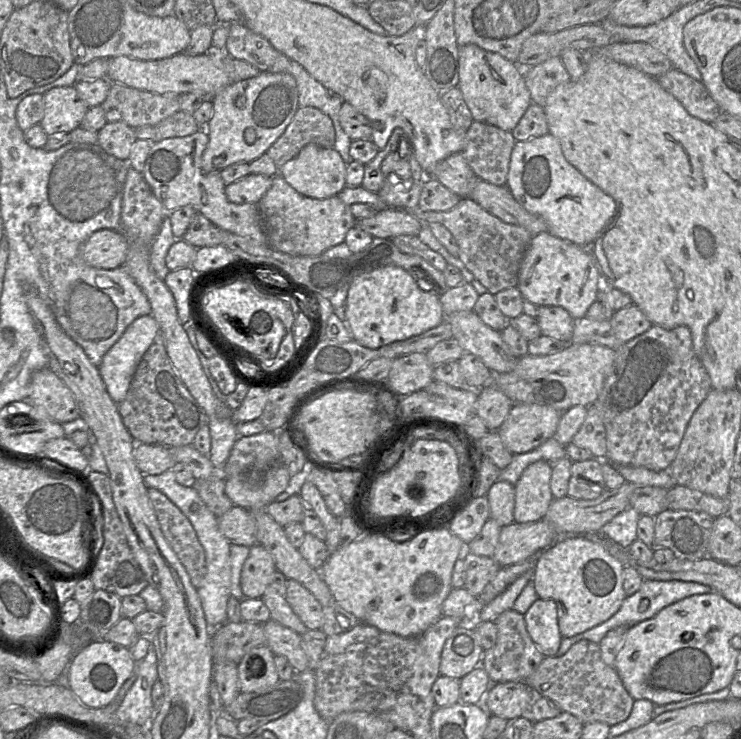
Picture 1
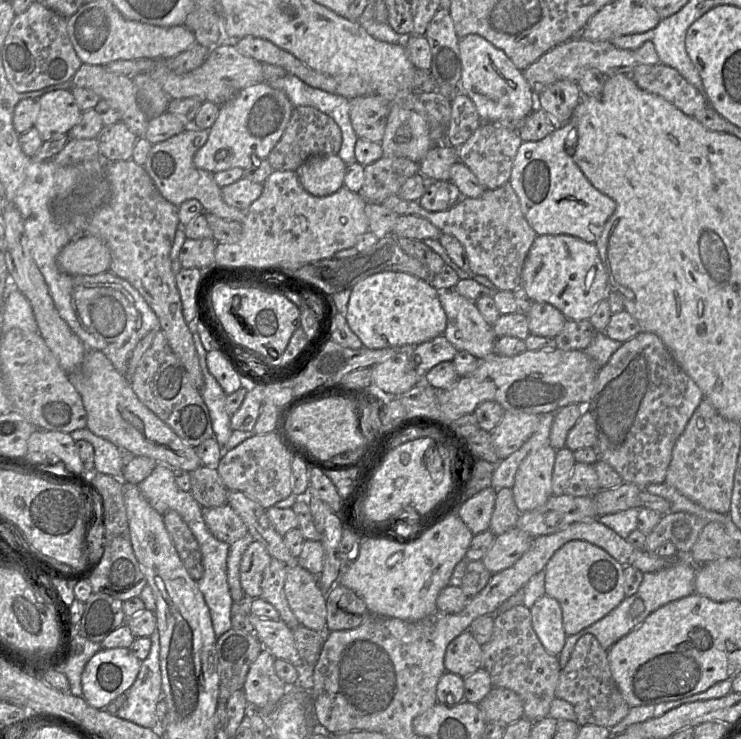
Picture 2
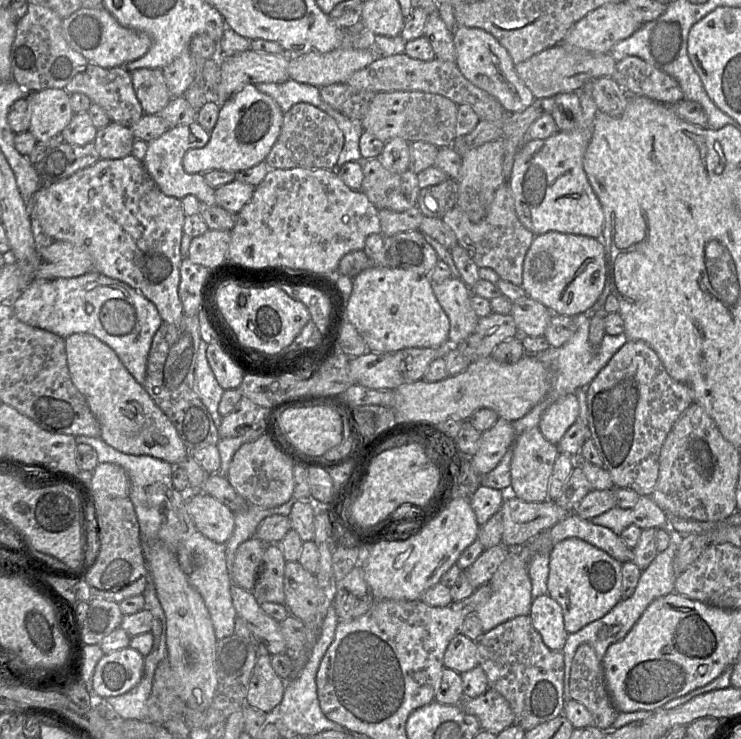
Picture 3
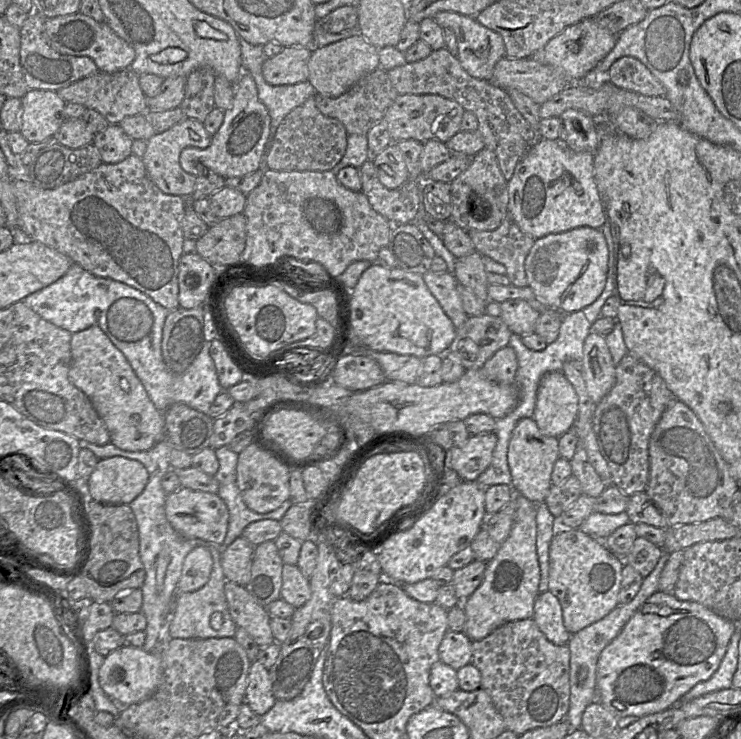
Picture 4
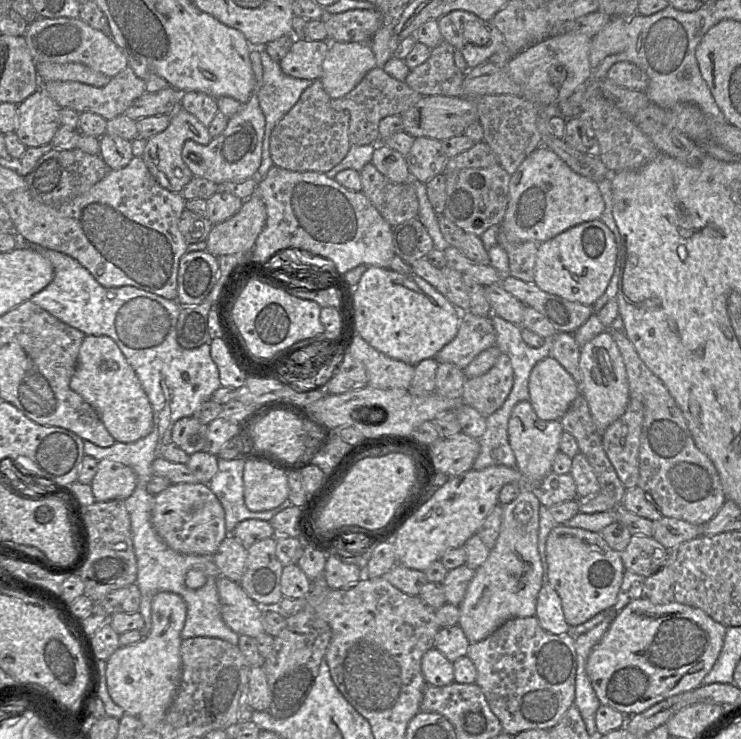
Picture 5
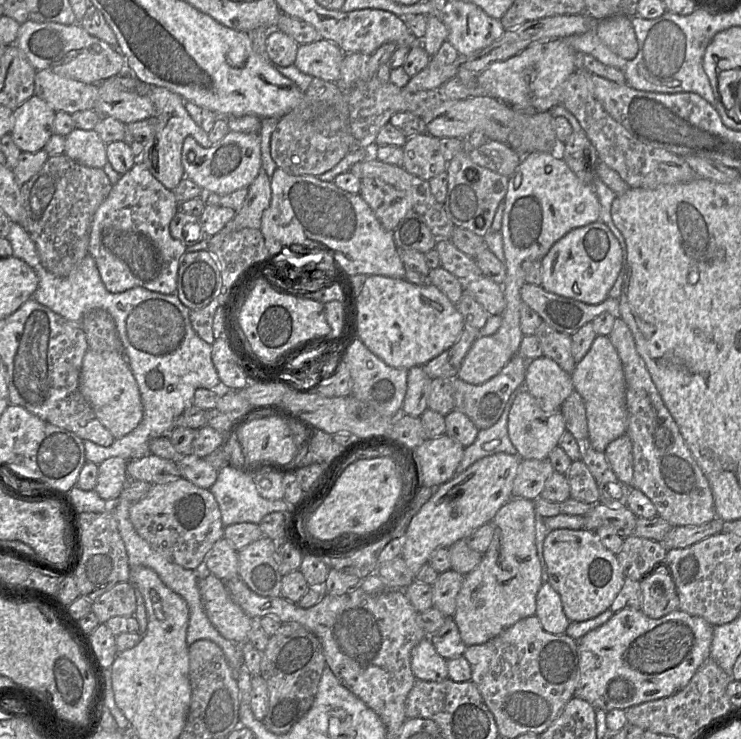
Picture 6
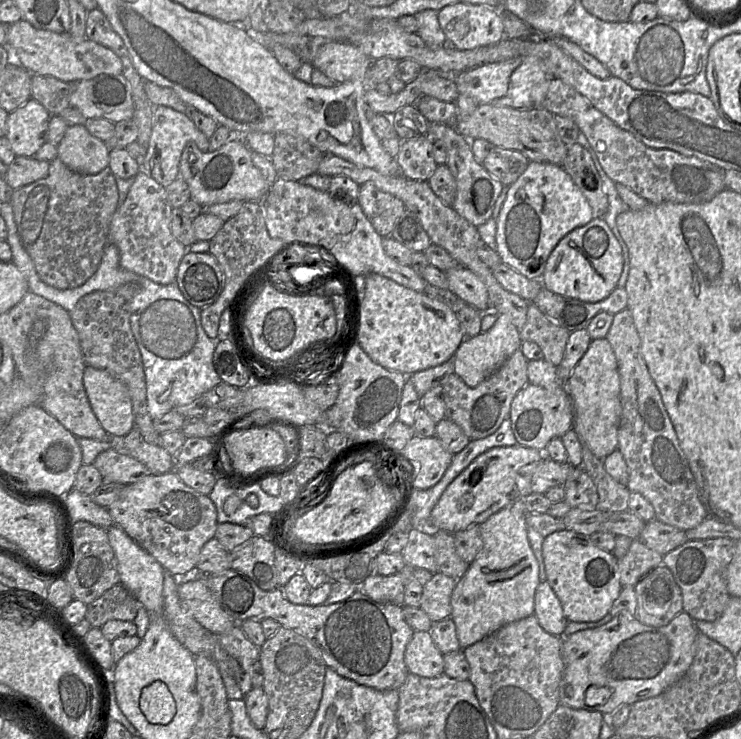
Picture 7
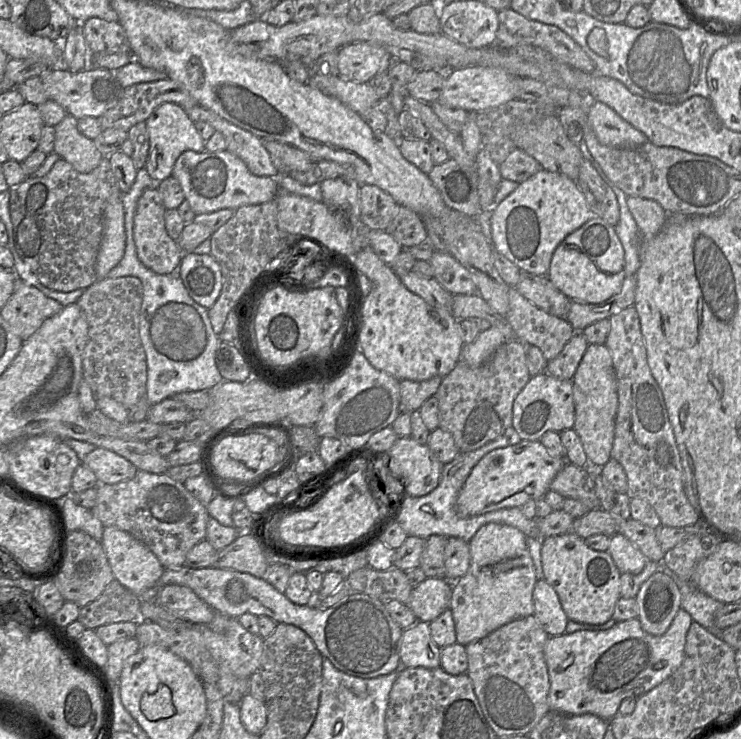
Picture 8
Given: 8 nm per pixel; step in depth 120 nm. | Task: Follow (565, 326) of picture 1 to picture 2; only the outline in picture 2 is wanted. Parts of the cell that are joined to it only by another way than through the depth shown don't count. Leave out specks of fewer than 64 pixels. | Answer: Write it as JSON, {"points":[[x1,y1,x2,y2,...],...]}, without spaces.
{"points":[[534,302,526,313,532,335,555,338,563,329,567,318,553,305]]}

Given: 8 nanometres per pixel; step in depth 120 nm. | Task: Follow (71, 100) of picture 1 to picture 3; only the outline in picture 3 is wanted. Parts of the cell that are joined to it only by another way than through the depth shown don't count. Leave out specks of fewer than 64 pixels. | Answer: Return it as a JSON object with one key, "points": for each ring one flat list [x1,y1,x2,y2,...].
{"points":[[65,88,32,92,29,101,29,132,37,142,46,142,60,134,74,116,70,95]]}

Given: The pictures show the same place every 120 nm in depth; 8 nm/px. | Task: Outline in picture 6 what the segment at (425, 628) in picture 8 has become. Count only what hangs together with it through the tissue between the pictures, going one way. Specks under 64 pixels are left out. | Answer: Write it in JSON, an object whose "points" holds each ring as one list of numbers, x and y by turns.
{"points":[[429,636,412,649,411,669,417,680,440,682,448,678,447,660,437,652]]}

